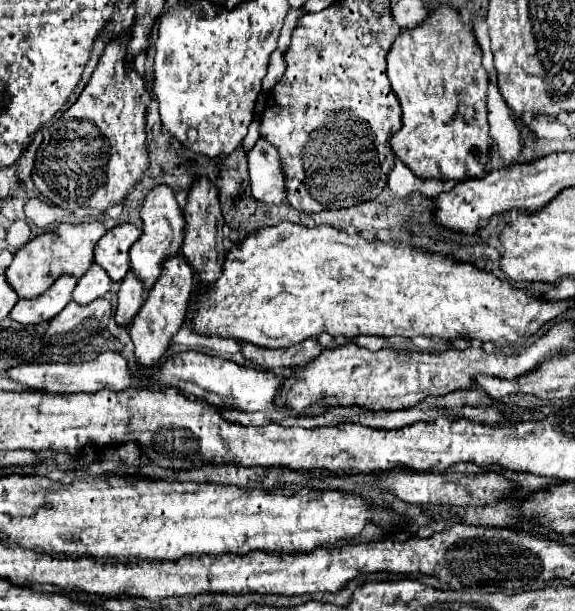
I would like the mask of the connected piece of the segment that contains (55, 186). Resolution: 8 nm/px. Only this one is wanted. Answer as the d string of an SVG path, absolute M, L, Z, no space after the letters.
M112 39L76 103L48 127L32 171L36 189L66 211L78 207L106 211L110 205L122 203L150 165L146 145L146 109L150 101L152 95L142 75Z

